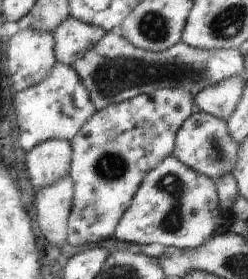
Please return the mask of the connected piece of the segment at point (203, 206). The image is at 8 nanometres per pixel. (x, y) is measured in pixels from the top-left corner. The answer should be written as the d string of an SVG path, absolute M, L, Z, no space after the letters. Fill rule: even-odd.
M170 155L146 173L112 237L130 244L162 244L164 247L191 249L228 232L229 216L230 213L219 205L214 180Z

